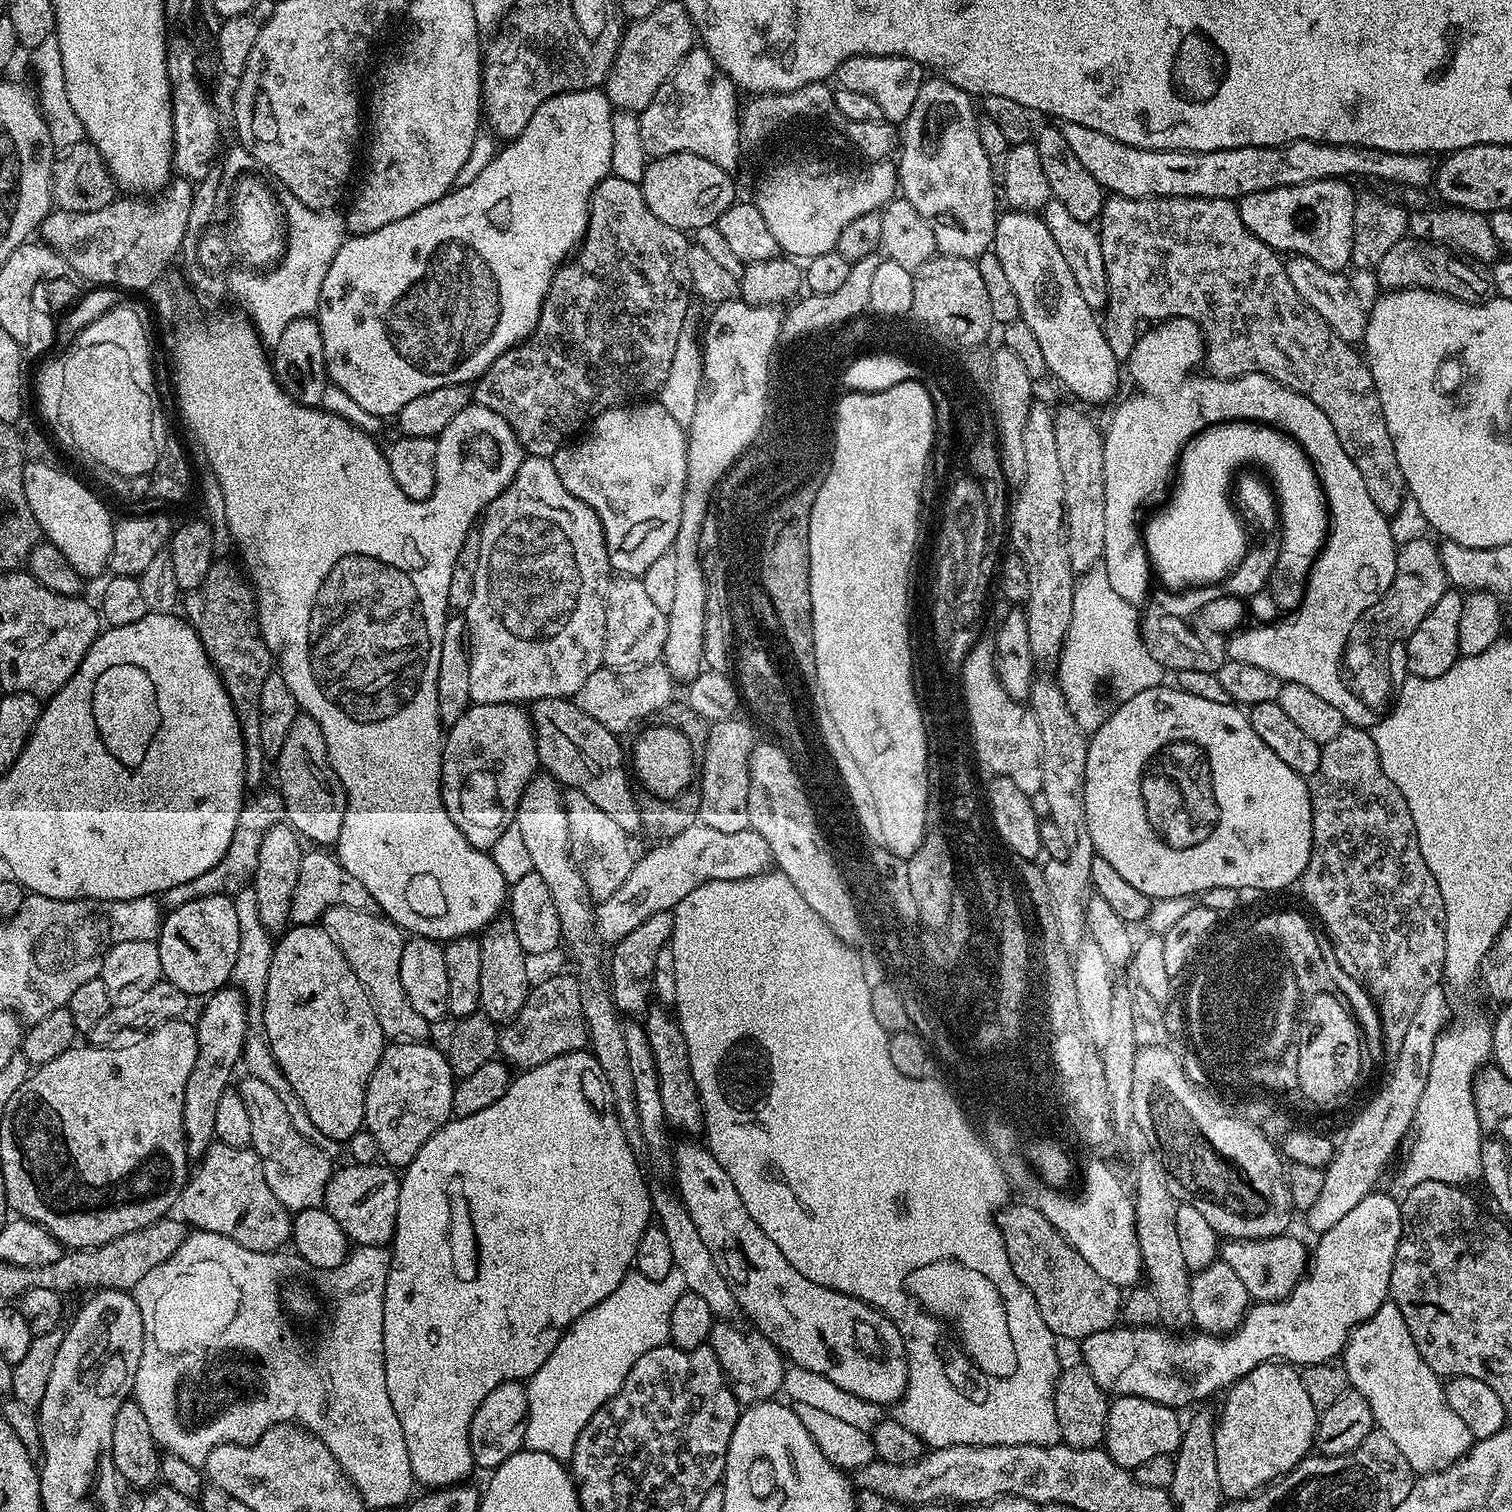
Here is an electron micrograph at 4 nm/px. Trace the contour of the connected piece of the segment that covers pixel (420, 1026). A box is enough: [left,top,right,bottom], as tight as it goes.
[322,906,430,1042]

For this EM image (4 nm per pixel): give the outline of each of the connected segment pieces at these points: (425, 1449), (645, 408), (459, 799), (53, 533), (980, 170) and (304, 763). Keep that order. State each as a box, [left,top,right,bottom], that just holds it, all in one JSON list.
[[384,1050,653,1490],[550,402,688,577],[440,703,540,850],[22,460,114,577],[898,79,998,261],[274,714,348,846]]

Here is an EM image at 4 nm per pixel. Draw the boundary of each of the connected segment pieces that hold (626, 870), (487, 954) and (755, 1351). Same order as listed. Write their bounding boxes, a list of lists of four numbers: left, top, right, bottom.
[[563,790,634,902],[478,918,530,1026],[708,1320,786,1406]]

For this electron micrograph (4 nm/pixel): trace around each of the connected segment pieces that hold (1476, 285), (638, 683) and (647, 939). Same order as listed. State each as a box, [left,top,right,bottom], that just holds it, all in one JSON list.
[[1374,238,1494,304],[574,662,676,734],[610,912,672,1014]]

